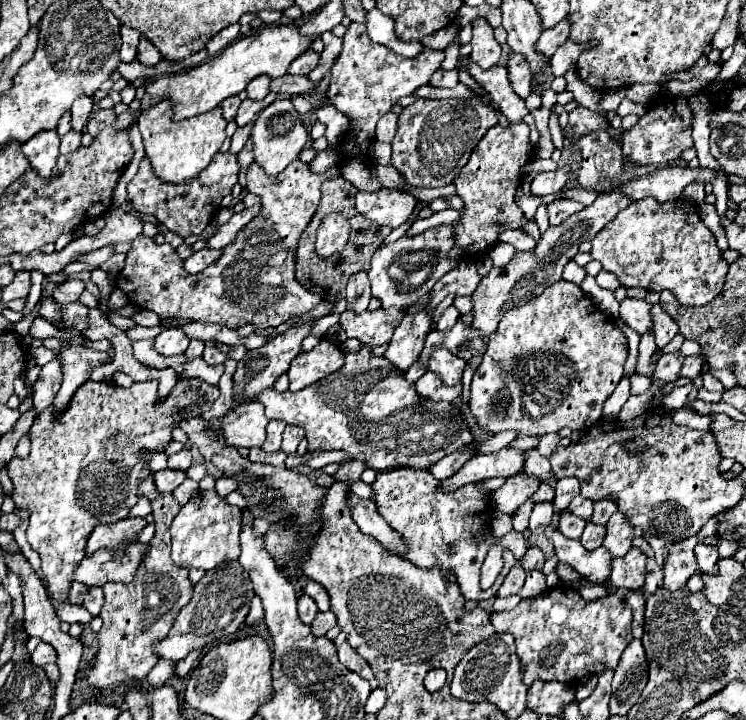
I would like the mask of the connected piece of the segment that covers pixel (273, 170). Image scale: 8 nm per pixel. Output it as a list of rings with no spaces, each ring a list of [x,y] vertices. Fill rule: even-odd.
[[[274,100],[268,108],[262,110],[260,118],[252,128],[254,142],[254,162],[264,168],[266,174],[280,174],[292,160],[298,158],[304,148],[308,132],[300,120],[300,114],[294,110],[290,100]]]

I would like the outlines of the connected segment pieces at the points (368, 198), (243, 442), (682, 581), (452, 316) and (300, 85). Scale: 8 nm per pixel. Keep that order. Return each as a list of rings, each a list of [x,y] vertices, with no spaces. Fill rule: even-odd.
[[[380,188],[376,192],[358,190],[356,194],[356,210],[364,218],[376,222],[378,226],[398,228],[410,218],[414,206],[416,198],[400,190],[388,190],[388,188]]]
[[[244,402],[222,418],[224,438],[236,448],[260,448],[266,440],[266,424],[260,402]]]
[[[696,536],[692,538],[686,538],[684,542],[678,542],[678,544],[670,544],[666,548],[666,562],[662,566],[664,570],[664,584],[662,588],[668,590],[668,592],[674,592],[674,590],[680,590],[686,586],[688,578],[692,574],[696,574],[698,570],[698,564],[696,564],[696,556],[694,556],[694,546],[698,544],[700,540]]]
[[[450,306],[450,308],[448,308],[448,310],[444,310],[444,314],[440,316],[440,320],[438,320],[438,324],[436,324],[436,330],[438,330],[438,332],[442,332],[442,330],[444,330],[444,332],[448,332],[448,330],[456,324],[458,316],[460,316],[460,314],[458,314],[458,310],[456,310],[454,306]]]
[[[282,76],[272,80],[272,90],[278,94],[308,94],[310,90],[314,90],[314,86],[318,84],[312,84],[306,76]]]

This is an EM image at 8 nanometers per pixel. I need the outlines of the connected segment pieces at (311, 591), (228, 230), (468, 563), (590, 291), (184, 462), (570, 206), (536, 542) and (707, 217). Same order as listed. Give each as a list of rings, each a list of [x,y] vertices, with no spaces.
[[[310,580],[310,582],[306,584],[304,592],[318,604],[318,610],[320,610],[320,612],[330,610],[330,598],[328,598],[328,592],[324,590],[324,586],[320,586],[318,582],[312,582],[312,580]]]
[[[256,204],[256,206],[252,206],[252,208],[244,208],[242,212],[234,214],[226,224],[222,224],[222,226],[214,232],[214,236],[210,236],[210,238],[206,240],[208,248],[222,250],[226,244],[230,244],[230,242],[234,240],[234,236],[236,236],[258,212],[260,212],[260,204]]]
[[[398,468],[398,470],[382,470],[376,474],[374,500],[382,518],[390,524],[390,528],[398,530],[408,542],[408,558],[412,564],[432,570],[446,568],[456,574],[458,586],[466,600],[486,600],[496,594],[508,570],[516,564],[516,556],[512,552],[504,554],[504,568],[496,582],[488,588],[480,588],[480,566],[486,558],[488,546],[494,542],[490,532],[490,492],[482,490],[480,484],[468,484],[454,492],[438,492],[438,480],[432,478],[426,470],[414,468]]]
[[[586,276],[586,278],[582,280],[580,288],[598,304],[598,308],[600,308],[604,314],[608,314],[608,316],[612,316],[612,318],[618,316],[618,302],[616,302],[614,294],[612,294],[610,290],[600,288],[592,276]]]
[[[184,448],[184,450],[168,456],[168,468],[172,468],[172,470],[188,470],[190,468],[190,460],[192,460],[190,450]]]
[[[558,198],[558,200],[550,202],[550,204],[546,206],[546,210],[548,210],[548,218],[550,218],[550,226],[556,226],[556,224],[564,222],[568,216],[580,212],[582,208],[584,208],[584,206],[582,206],[580,202],[576,202],[576,200],[568,200],[568,198]]]
[[[540,526],[540,528],[536,528],[536,530],[530,532],[528,544],[530,544],[530,546],[536,546],[536,548],[540,548],[540,550],[544,550],[546,560],[550,560],[550,558],[554,556],[554,546],[552,546],[552,542],[544,536],[544,526]]]
[[[701,203],[698,212],[704,224],[713,232],[717,240],[717,246],[721,251],[729,248],[726,232],[720,225],[720,217],[717,214],[715,205]]]

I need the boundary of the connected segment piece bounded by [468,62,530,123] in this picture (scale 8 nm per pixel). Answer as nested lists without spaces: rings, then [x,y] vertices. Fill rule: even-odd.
[[[470,62],[468,72],[490,94],[490,98],[494,98],[510,123],[518,123],[526,114],[530,114],[524,100],[512,90],[506,66],[492,66],[490,70],[482,70],[480,66]]]

